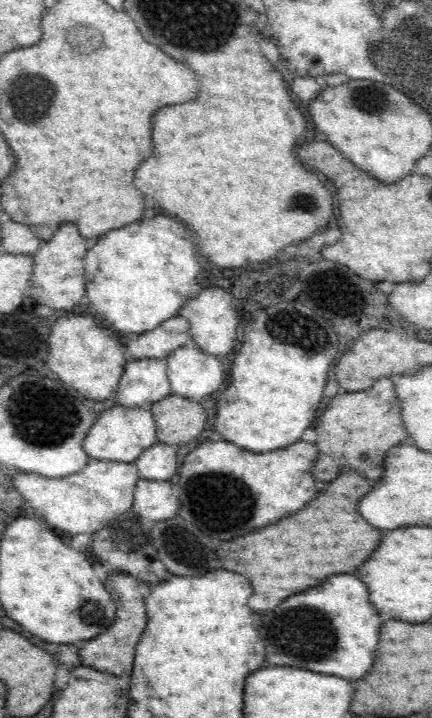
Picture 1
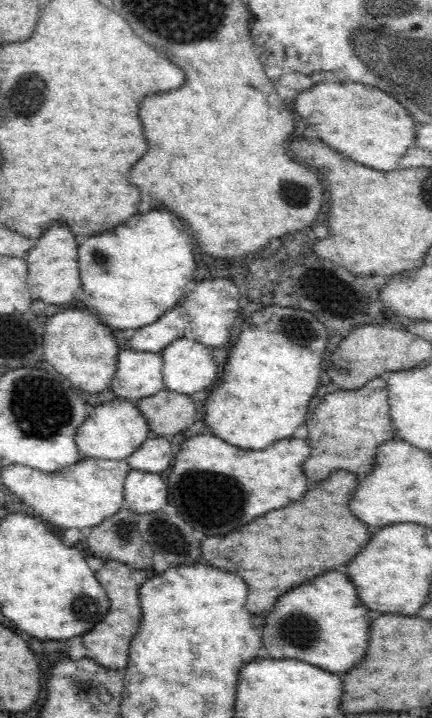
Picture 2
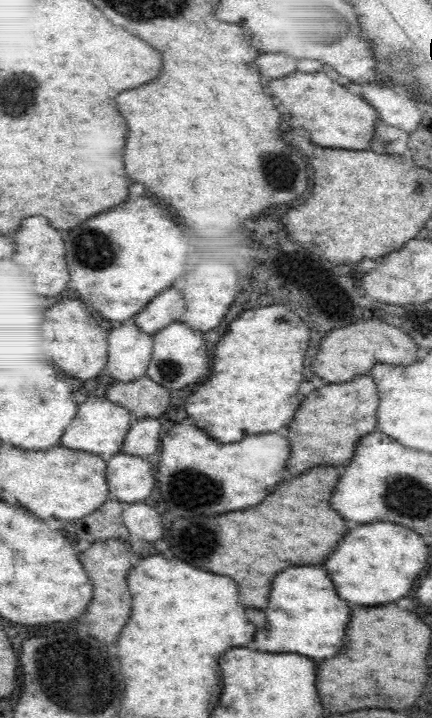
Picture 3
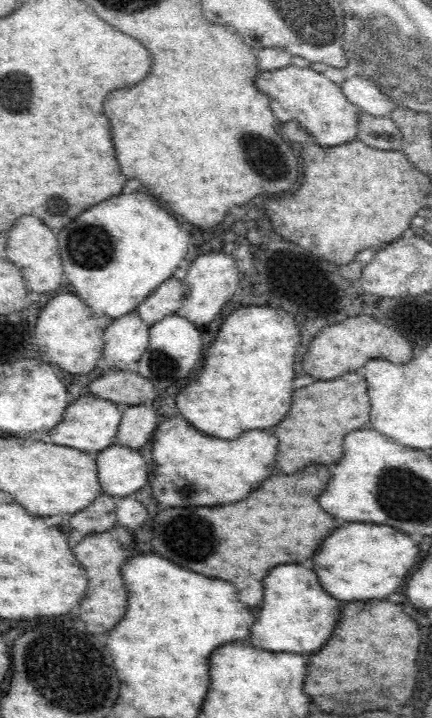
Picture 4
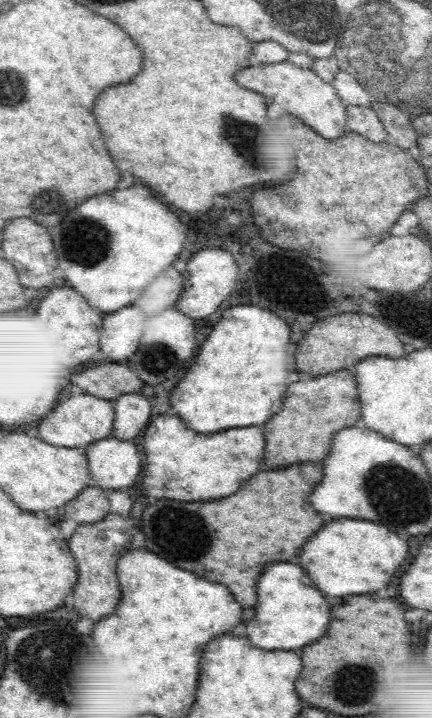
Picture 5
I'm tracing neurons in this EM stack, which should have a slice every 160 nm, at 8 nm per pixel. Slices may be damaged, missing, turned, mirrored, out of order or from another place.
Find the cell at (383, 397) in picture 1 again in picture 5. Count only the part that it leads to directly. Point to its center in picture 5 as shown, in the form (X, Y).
(338, 400)

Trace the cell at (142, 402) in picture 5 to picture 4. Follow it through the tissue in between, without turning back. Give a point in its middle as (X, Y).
(138, 423)

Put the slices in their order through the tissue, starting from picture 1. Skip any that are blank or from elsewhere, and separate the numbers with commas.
1, 2, 3, 4, 5

